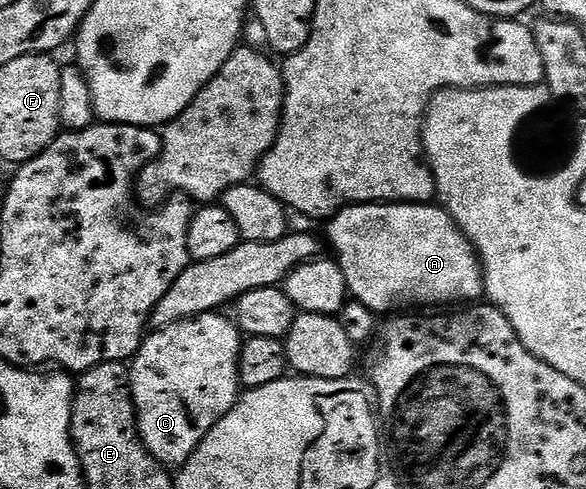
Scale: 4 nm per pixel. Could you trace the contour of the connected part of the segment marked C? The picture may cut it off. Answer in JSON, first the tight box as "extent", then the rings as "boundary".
{"extent":[130,313,242,469],"boundary":[[[224,313],[195,315],[193,319],[183,319],[180,323],[153,330],[145,338],[144,342],[141,343],[138,353],[130,363],[130,386],[132,388],[132,404],[136,406],[136,428],[140,430],[140,440],[144,443],[144,447],[163,467],[169,469],[183,467],[186,460],[198,449],[198,445],[206,437],[206,433],[210,433],[210,429],[214,425],[218,425],[218,421],[222,421],[222,417],[226,417],[226,413],[230,413],[230,409],[234,409],[237,399],[242,394],[242,384],[240,382],[241,346],[242,332],[240,328],[236,326],[235,322],[229,316],[227,319]]]}

